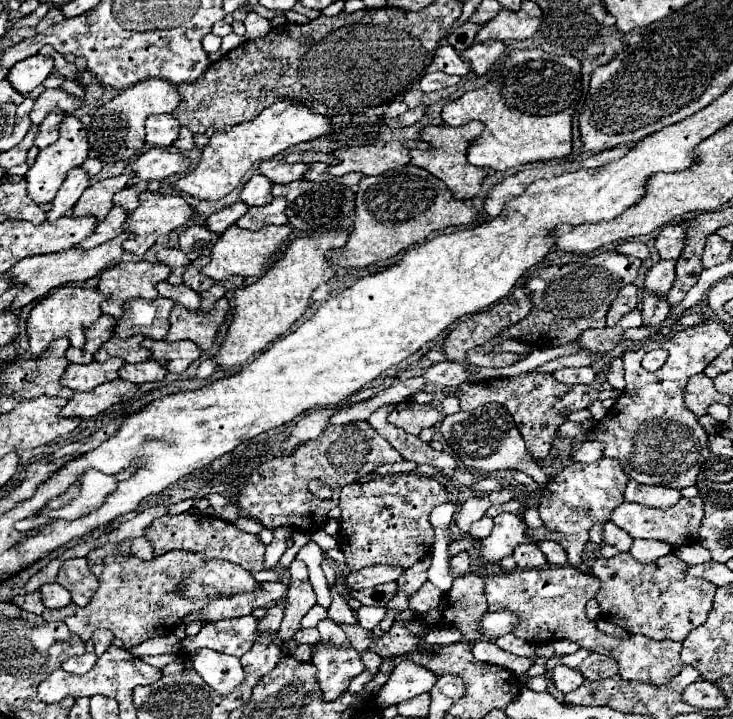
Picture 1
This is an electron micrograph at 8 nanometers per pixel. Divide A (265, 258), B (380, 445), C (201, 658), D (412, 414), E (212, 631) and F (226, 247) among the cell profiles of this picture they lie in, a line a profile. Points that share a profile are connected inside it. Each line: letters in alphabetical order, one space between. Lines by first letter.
A F
B
C
D
E

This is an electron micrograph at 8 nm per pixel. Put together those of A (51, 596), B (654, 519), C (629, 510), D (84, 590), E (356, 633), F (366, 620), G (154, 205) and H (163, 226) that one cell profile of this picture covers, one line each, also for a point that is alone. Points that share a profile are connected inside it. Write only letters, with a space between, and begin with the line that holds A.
A
B C
D
E
F
G H

